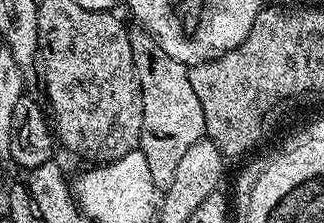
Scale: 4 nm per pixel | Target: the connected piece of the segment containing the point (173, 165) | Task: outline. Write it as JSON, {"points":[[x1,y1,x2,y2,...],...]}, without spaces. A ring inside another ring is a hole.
{"points":[[132,29,130,35,143,105,139,150,145,154,156,189,165,192,173,184,181,156,205,137,205,112,201,112,201,100,197,100,193,84,189,84,189,67,170,58,142,29]]}

